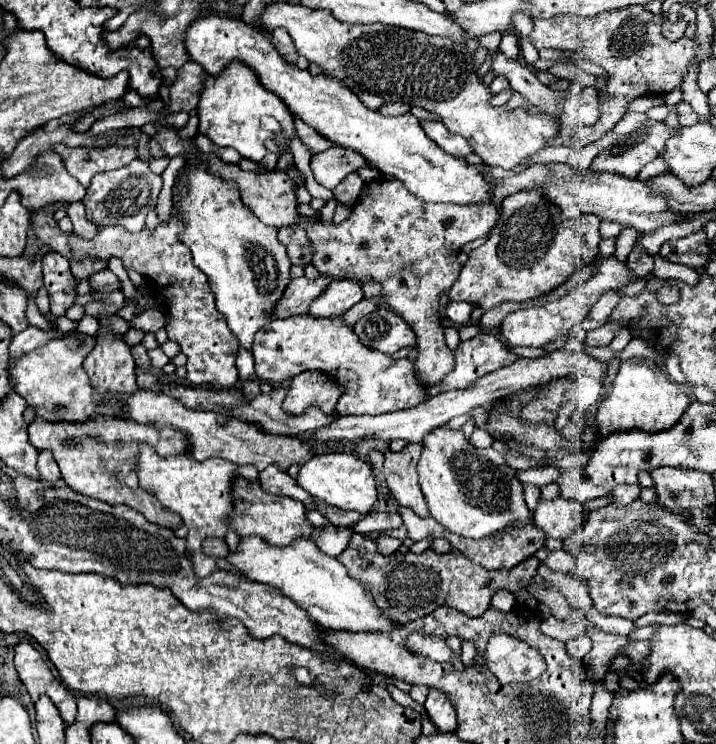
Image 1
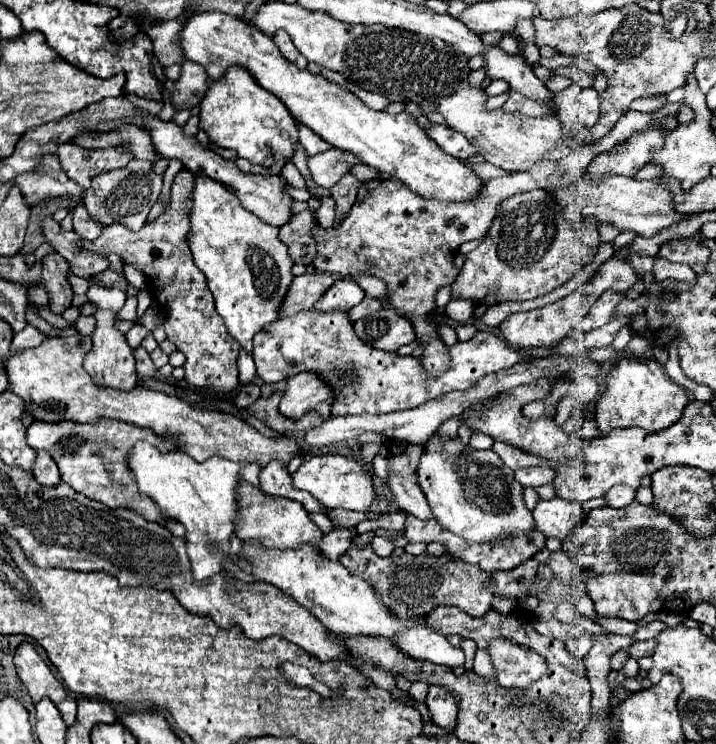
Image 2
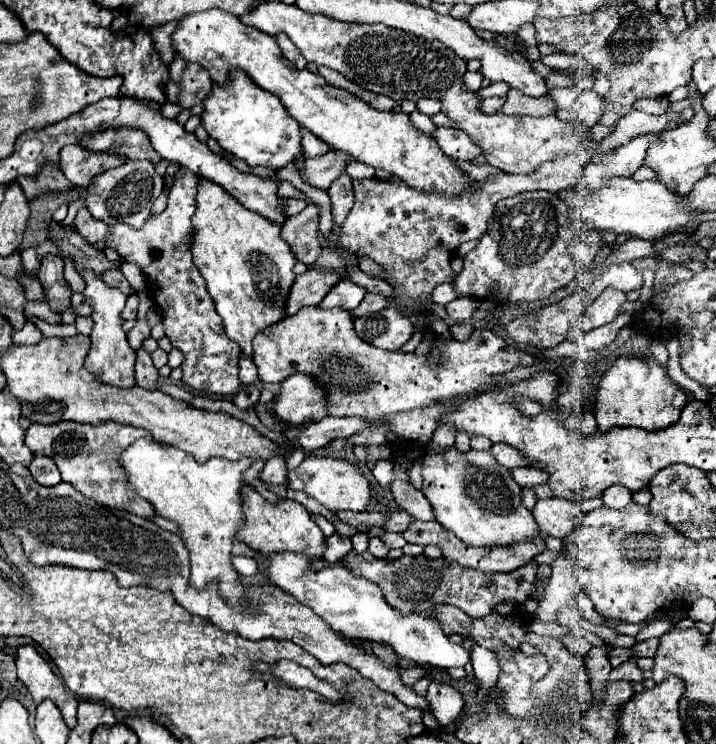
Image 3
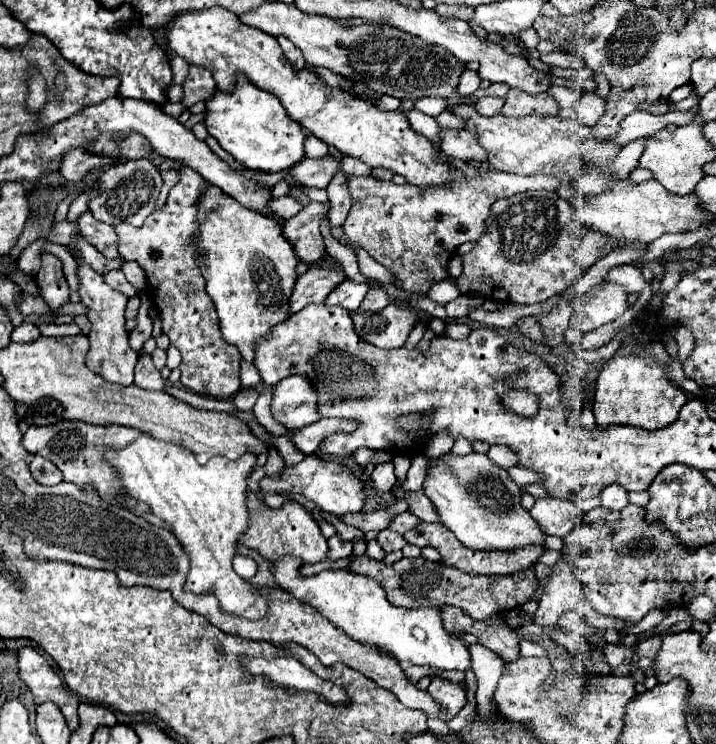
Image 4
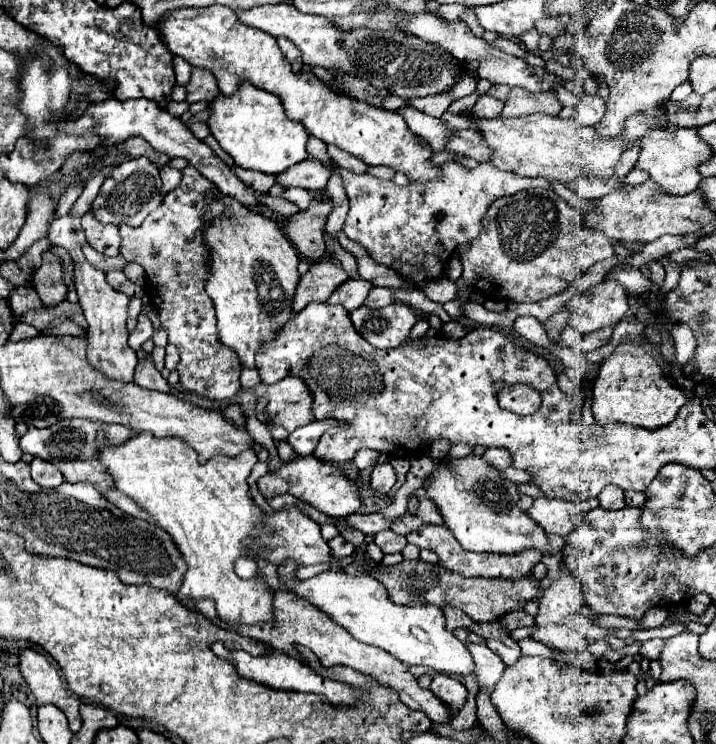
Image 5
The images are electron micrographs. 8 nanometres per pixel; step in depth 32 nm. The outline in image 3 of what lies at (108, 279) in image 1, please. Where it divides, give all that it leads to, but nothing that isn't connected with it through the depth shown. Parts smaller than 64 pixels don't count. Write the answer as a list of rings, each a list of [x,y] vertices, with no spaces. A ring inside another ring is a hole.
[[[106,270],[100,278],[102,278],[102,282],[106,282],[106,286],[118,288],[118,290],[122,290],[126,296],[132,292],[132,288],[130,288],[128,280],[124,278],[124,274],[122,274],[120,270]]]

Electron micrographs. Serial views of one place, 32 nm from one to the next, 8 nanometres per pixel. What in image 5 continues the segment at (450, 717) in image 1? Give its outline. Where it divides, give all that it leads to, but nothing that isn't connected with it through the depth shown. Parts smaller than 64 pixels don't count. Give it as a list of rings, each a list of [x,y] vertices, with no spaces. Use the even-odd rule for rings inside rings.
[[[442,674],[434,676],[434,680],[430,684],[430,692],[456,712],[464,706],[466,696],[468,696],[464,684],[460,684],[458,680],[452,680],[448,676],[442,676]]]

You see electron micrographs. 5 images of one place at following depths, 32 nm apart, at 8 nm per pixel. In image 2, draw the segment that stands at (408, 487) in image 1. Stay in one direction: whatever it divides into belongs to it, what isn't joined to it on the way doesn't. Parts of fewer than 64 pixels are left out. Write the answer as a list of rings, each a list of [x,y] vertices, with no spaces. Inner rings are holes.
[[[408,444],[402,454],[388,454],[388,488],[402,510],[428,520],[432,518],[432,512],[416,480],[420,454],[420,446],[414,444]]]

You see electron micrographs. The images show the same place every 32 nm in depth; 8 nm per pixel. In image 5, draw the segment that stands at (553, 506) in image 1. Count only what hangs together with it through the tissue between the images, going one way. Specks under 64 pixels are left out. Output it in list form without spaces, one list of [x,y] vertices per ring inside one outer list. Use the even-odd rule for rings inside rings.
[[[554,498],[534,500],[528,514],[538,526],[544,528],[546,534],[558,534],[558,536],[568,536],[580,524],[580,518],[584,518],[584,514],[574,502]]]

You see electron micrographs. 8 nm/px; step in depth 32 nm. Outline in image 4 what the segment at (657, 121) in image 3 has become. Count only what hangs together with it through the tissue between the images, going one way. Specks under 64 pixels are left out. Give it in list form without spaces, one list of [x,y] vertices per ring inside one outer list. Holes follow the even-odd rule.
[[[636,110],[622,120],[620,130],[608,142],[616,142],[616,144],[624,146],[636,138],[650,136],[650,134],[666,128],[670,122],[676,126],[684,126],[684,124],[690,124],[692,120],[694,120],[694,116],[688,116],[686,112],[666,112],[662,116],[654,116],[654,114]]]

